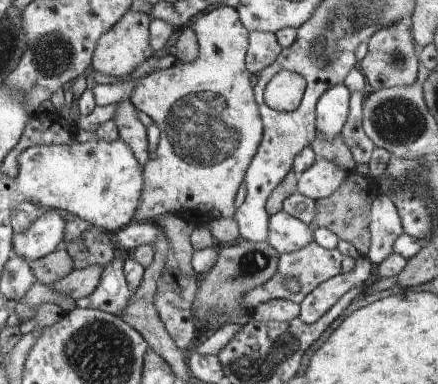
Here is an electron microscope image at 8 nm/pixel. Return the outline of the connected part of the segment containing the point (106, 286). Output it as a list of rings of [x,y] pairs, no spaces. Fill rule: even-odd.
[[[117,251],[117,255],[113,257],[113,260],[105,267],[98,289],[92,295],[77,300],[77,306],[79,308],[90,308],[93,310],[108,312],[113,316],[123,314],[126,306],[134,295],[134,289],[129,286],[124,275],[124,261],[125,258],[123,253]]]

